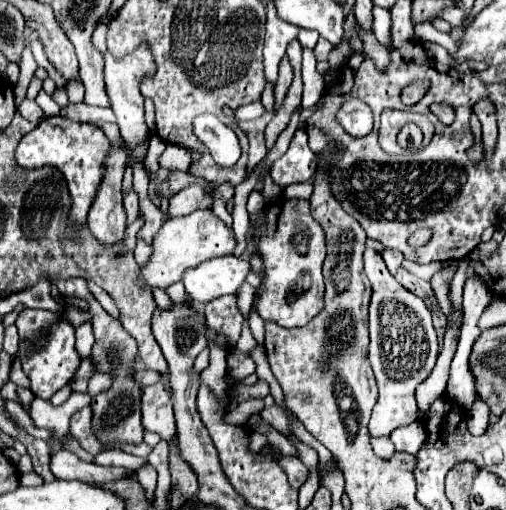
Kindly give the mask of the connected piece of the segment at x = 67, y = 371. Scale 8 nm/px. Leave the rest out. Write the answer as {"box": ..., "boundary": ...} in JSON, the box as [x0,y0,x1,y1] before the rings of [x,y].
{"box":[22,320,80,397],"boundary":[[[60,320],[54,323],[50,331],[40,339],[40,351],[36,351],[36,355],[28,355],[28,359],[24,359],[22,369],[26,373],[26,377],[30,379],[30,389],[34,395],[38,397],[52,397],[62,385],[66,385],[76,369],[80,367],[80,357],[75,349],[75,328],[67,321]]]}

